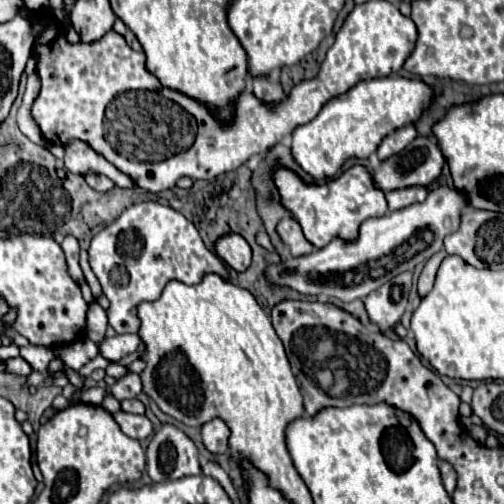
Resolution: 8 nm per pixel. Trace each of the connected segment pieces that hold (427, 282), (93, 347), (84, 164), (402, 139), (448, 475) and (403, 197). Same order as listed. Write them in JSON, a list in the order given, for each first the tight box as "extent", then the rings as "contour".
[{"extent":[418,251,446,297],"contour":[[[440,251],[440,253],[432,255],[432,257],[428,259],[428,263],[424,265],[424,269],[422,269],[420,277],[418,277],[418,295],[420,295],[420,297],[424,297],[424,295],[432,289],[432,285],[434,285],[434,277],[436,277],[436,271],[438,271],[438,267],[440,267],[440,263],[442,263],[444,257],[446,257],[446,253]]]},{"extent":[54,339,100,371],"contour":[[[82,339],[82,341],[76,341],[72,345],[66,345],[66,347],[60,347],[58,351],[54,351],[54,355],[70,369],[78,371],[82,365],[86,365],[90,359],[94,359],[96,355],[100,355],[100,347],[98,343],[90,341],[90,339]]]},{"extent":[64,139,134,187],"contour":[[[74,139],[64,145],[64,165],[68,171],[84,175],[88,171],[102,173],[114,181],[118,187],[134,187],[134,181],[130,177],[124,177],[114,165],[110,165],[104,157],[100,157],[88,143]]]},{"extent":[376,125,418,159],"contour":[[[414,125],[400,127],[400,129],[396,129],[394,133],[390,133],[390,135],[386,135],[386,137],[382,139],[382,143],[378,145],[378,151],[376,151],[376,153],[378,153],[380,159],[388,159],[390,155],[400,153],[417,135],[418,132]]]},{"extent":[440,461,456,495],"contour":[[[440,461],[440,473],[442,473],[442,483],[446,487],[446,491],[452,495],[456,489],[456,471],[452,465],[448,465],[448,461]]]},{"extent":[386,189,428,211],"contour":[[[398,189],[392,193],[386,193],[386,201],[388,201],[388,209],[396,211],[396,209],[404,209],[412,203],[420,203],[424,201],[428,195],[428,189]]]}]

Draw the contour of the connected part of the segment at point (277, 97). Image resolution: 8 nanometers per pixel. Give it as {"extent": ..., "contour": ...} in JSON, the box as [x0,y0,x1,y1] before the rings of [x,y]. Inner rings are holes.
{"extent":[254,77,284,103],"contour":[[[254,77],[254,95],[258,97],[260,103],[280,103],[284,99],[284,91],[280,83],[272,83],[266,77]]]}

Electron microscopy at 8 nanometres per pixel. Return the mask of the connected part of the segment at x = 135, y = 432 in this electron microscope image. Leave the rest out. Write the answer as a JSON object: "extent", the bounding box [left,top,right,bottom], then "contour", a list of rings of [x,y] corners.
{"extent":[114,413,152,439],"contour":[[[114,413],[114,419],[118,421],[120,429],[128,435],[128,437],[134,437],[134,439],[146,439],[152,435],[152,423],[148,417],[144,415],[134,415],[134,413]]]}

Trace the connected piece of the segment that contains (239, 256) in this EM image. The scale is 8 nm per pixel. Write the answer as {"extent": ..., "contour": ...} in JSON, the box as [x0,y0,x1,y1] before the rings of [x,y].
{"extent":[214,233,252,273],"contour":[[[226,233],[216,239],[214,249],[216,249],[216,255],[220,255],[234,271],[242,273],[248,269],[252,259],[252,249],[242,235]]]}

